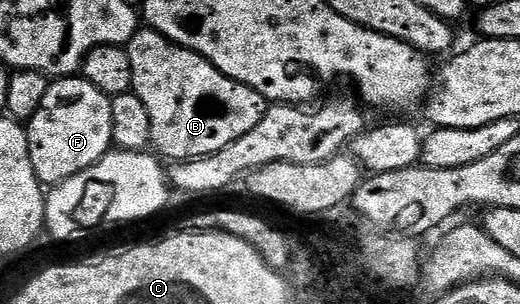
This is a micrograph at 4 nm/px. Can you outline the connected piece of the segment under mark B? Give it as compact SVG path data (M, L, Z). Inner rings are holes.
M148 26L142 27L130 38L127 51L133 75L131 91L143 102L143 106L147 106L147 114L151 114L152 147L157 147L156 155L166 161L184 162L215 154L231 146L231 142L243 138L247 130L255 130L255 126L259 126L259 122L265 117L267 101L263 94L243 82L233 80L209 60L204 60L198 52L184 48L181 44L174 44Z

